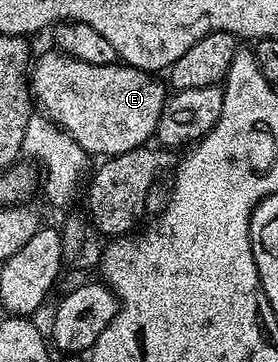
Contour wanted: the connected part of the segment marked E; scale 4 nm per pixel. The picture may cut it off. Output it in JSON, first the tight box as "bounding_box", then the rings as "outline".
{"bounding_box":[31,50,167,158],"outline":[[[60,50],[45,52],[34,59],[31,64],[31,91],[43,107],[44,115],[52,118],[60,127],[83,146],[90,157],[108,158],[130,152],[148,145],[154,139],[161,111],[165,109],[167,99],[166,85],[160,84],[158,77],[152,72],[144,72],[131,68],[124,62],[95,66],[83,62],[79,58],[67,55]]]}

